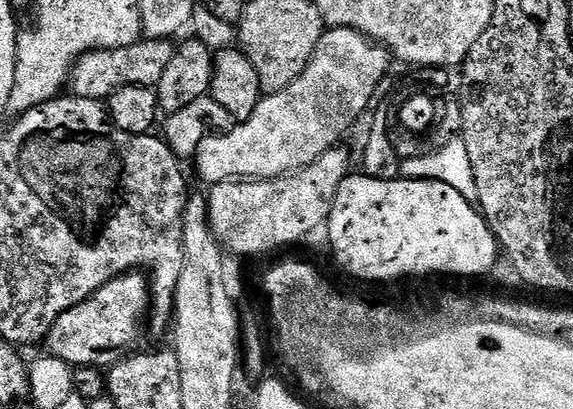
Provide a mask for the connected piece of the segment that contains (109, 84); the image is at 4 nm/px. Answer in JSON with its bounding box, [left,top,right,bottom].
[72,37,178,101]

